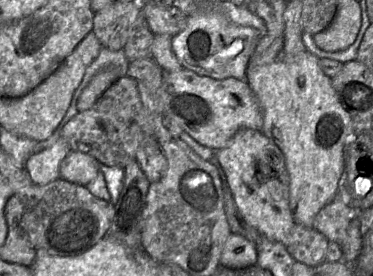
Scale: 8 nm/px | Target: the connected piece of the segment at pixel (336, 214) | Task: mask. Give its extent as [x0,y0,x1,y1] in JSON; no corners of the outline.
[313,195,356,247]

